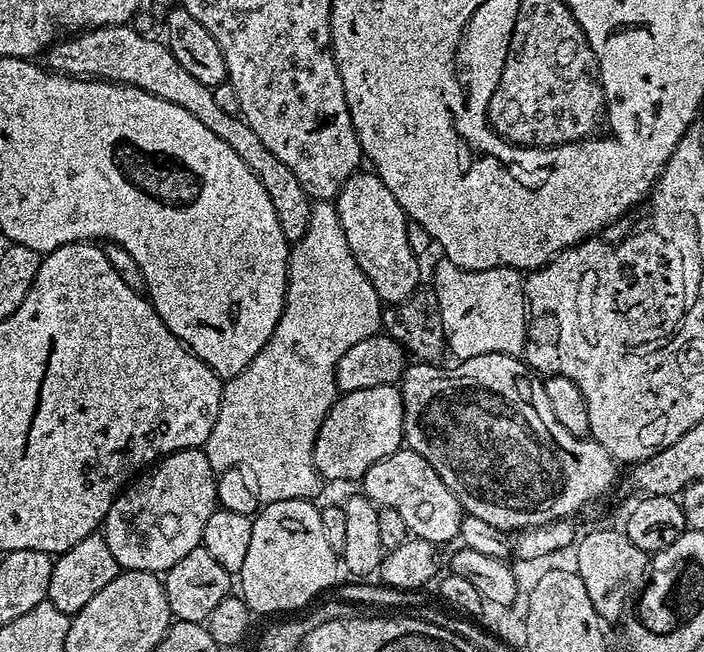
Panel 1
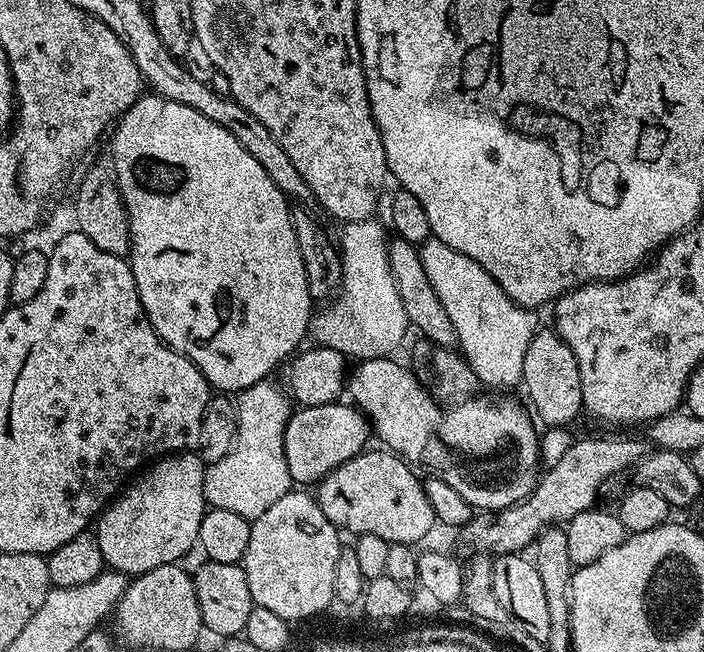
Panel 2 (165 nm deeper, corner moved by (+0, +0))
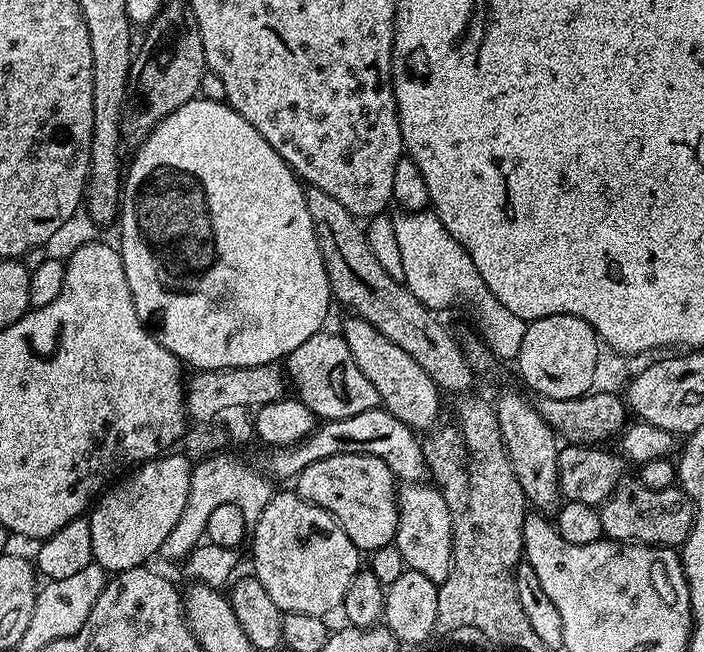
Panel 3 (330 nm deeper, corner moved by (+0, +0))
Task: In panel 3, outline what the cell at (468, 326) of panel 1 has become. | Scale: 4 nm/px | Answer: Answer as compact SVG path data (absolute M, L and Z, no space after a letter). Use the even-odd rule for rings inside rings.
M401 211L399 215L393 215L392 221L402 257L402 283L410 290L410 294L414 294L418 302L433 310L465 304L476 319L475 331L488 345L493 356L501 361L515 361L522 350L522 338L528 329L525 320L518 318L518 314L510 314L510 310L506 310L506 306L502 306L502 302L494 298L486 282L482 282L482 274L478 274L470 254L466 254L464 247L450 234L450 230L442 226L435 211Z

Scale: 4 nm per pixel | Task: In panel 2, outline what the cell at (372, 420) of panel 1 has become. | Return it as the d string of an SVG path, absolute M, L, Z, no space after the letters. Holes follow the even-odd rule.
M351 403L297 407L284 431L286 466L290 470L293 485L319 485L328 473L365 451L367 444L364 443L367 442L368 436L370 440L370 421L367 415Z

